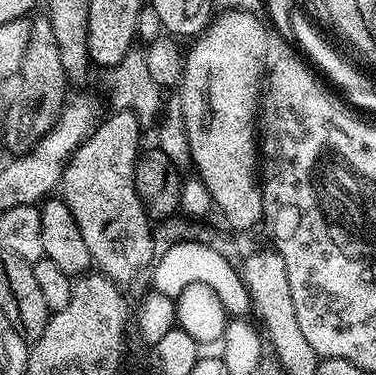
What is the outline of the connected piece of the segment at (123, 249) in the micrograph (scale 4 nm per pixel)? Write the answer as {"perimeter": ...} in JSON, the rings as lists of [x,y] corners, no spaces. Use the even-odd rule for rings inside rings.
{"perimeter":[[[119,109],[111,114],[107,121],[106,118],[99,120],[91,136],[70,156],[63,171],[60,196],[68,203],[72,215],[76,215],[76,227],[80,227],[80,235],[84,235],[84,243],[97,272],[106,274],[116,283],[123,283],[132,280],[146,264],[149,266],[155,260],[156,248],[151,218],[134,186],[134,164],[138,162],[138,144],[142,141],[144,127],[130,109]]]}

